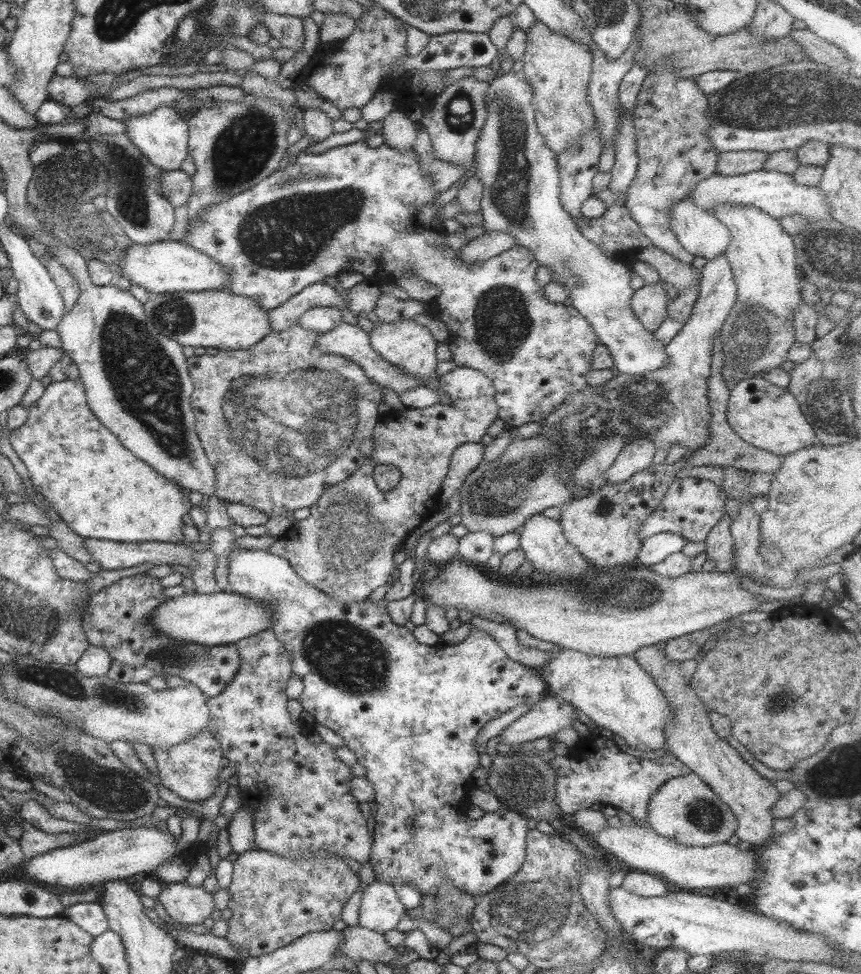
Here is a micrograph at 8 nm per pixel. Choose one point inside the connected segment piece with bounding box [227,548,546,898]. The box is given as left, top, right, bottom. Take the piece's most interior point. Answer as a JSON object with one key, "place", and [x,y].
{"place":[410,712]}

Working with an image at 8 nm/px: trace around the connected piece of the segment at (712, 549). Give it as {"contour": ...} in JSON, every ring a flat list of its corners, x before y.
{"contour":[[725,515,705,540,707,560,716,564,716,572,735,570,732,566,732,548,735,548,734,537,731,535,732,524,733,521]]}

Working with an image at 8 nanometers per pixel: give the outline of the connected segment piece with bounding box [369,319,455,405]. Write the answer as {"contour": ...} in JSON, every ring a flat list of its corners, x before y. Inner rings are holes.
{"contour":[[402,320,402,322,380,322,379,325,374,324,373,329,369,332,370,345,372,348,387,362,402,368,406,374,414,376,416,380,424,382,426,388,434,390,440,394,440,404,454,405,455,401,451,394,442,387,442,382,436,374,436,366,438,360,436,359,436,347,438,340,436,340,430,330,416,323,416,321]]}

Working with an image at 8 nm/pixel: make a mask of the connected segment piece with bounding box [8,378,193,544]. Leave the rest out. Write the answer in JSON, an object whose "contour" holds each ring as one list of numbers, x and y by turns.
{"contour":[[78,378,76,380,63,380,60,382,51,382,46,386,44,394,35,401,28,409,28,420,20,428,15,428,10,431,8,436,14,451,20,460,26,465,28,472,30,473,30,479,28,484,31,485,36,493,42,494,44,499,54,507,54,510,58,513,60,519,80,537,85,539,98,539,112,542,167,542,167,543,179,543,182,544,186,541,184,534,182,533,182,527,184,522,182,517,191,512,193,508,190,503,189,496,185,496,182,493,182,486,174,483,172,480,166,479,162,474,155,472,150,466,146,465,140,458,137,458,128,451,122,443,118,440,117,436,114,436,106,426,98,420,98,417,90,410,87,404,85,386,83,382]]}

